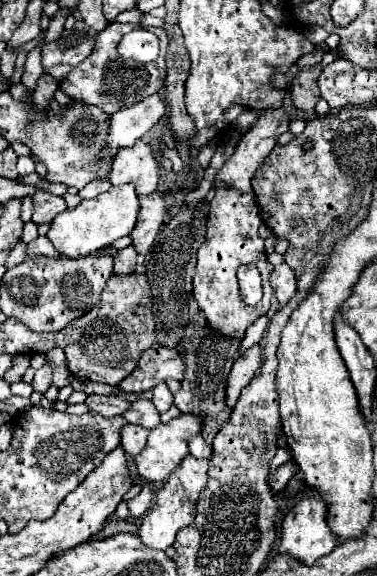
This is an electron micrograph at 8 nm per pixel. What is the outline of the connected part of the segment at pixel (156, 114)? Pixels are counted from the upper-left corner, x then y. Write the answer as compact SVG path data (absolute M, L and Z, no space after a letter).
M161 92L151 94L149 98L129 106L121 108L111 114L111 130L107 138L107 154L115 156L119 148L133 146L141 136L145 136L167 112L165 98L161 98Z

